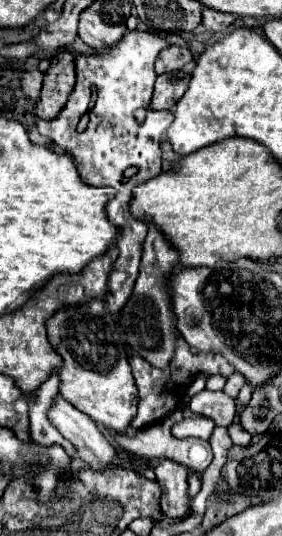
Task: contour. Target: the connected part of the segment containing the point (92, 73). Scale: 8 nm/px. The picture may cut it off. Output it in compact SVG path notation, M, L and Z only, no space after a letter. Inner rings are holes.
M131 30L123 40L111 46L103 54L83 54L75 58L79 78L75 90L69 96L69 104L63 108L57 120L37 120L39 132L53 144L71 154L77 164L77 172L83 182L93 186L113 186L117 190L117 202L107 202L105 212L113 226L117 226L119 258L107 280L107 306L113 314L119 314L133 292L137 280L139 262L143 254L143 240L147 236L147 224L129 214L131 190L137 182L145 182L161 172L161 148L159 138L173 122L171 112L151 110L151 92L155 84L155 58L169 44L153 34ZM137 108L147 108L145 124L139 126L133 118Z

